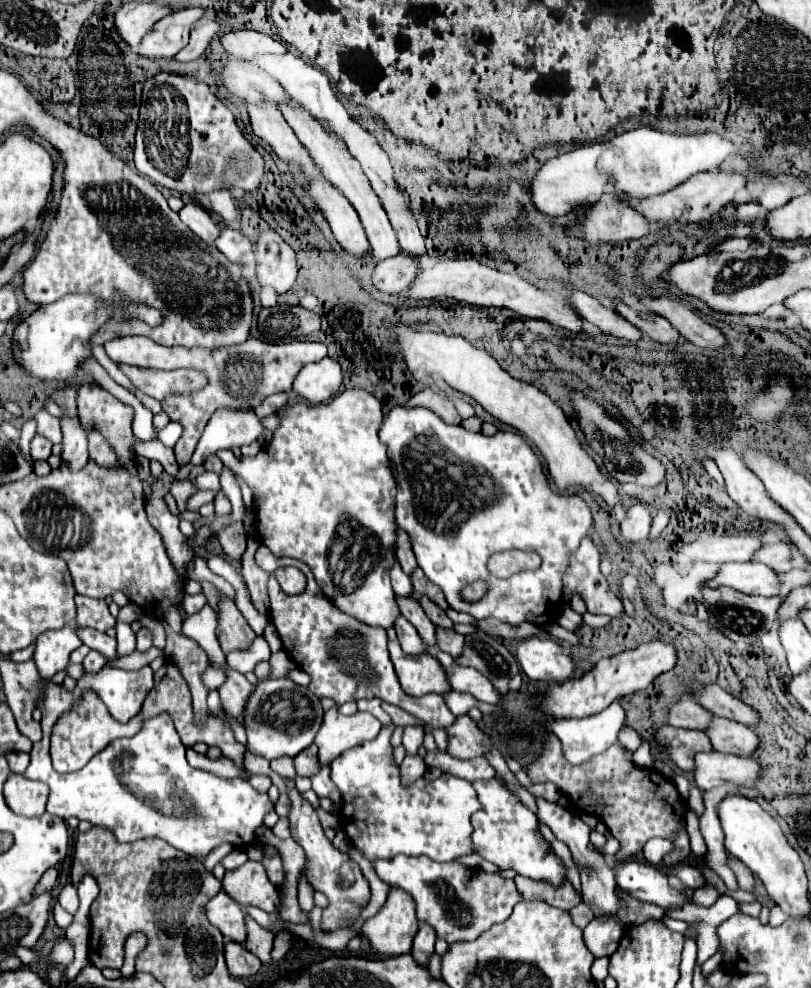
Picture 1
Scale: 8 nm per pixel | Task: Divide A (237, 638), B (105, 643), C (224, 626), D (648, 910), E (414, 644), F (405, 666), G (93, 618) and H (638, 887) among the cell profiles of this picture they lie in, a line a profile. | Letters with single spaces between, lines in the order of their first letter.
A C
B
D
E
F
G
H

